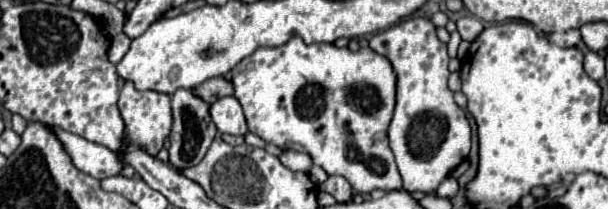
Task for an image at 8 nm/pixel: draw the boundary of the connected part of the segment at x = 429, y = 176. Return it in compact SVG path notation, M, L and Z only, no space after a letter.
M409 18L375 34L369 40L369 48L391 62L397 78L389 146L395 154L403 188L407 192L431 192L469 156L471 150L469 120L455 104L453 92L447 86L447 46L437 38L437 28L429 18Z

